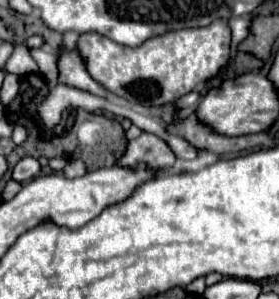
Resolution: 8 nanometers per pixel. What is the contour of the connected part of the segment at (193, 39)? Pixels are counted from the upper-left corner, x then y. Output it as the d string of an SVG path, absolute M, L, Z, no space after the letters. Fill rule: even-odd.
M221 19L213 21L209 27L181 29L181 31L169 33L169 35L161 35L157 39L147 39L139 47L123 47L99 33L83 33L77 41L77 49L83 55L91 77L97 79L113 95L117 95L129 103L137 101L143 107L159 107L165 103L173 103L179 97L193 91L197 83L203 83L211 77L215 77L219 73L219 69L223 69L229 63L229 51L231 51L229 47L231 47L231 31L229 31L229 25Z

